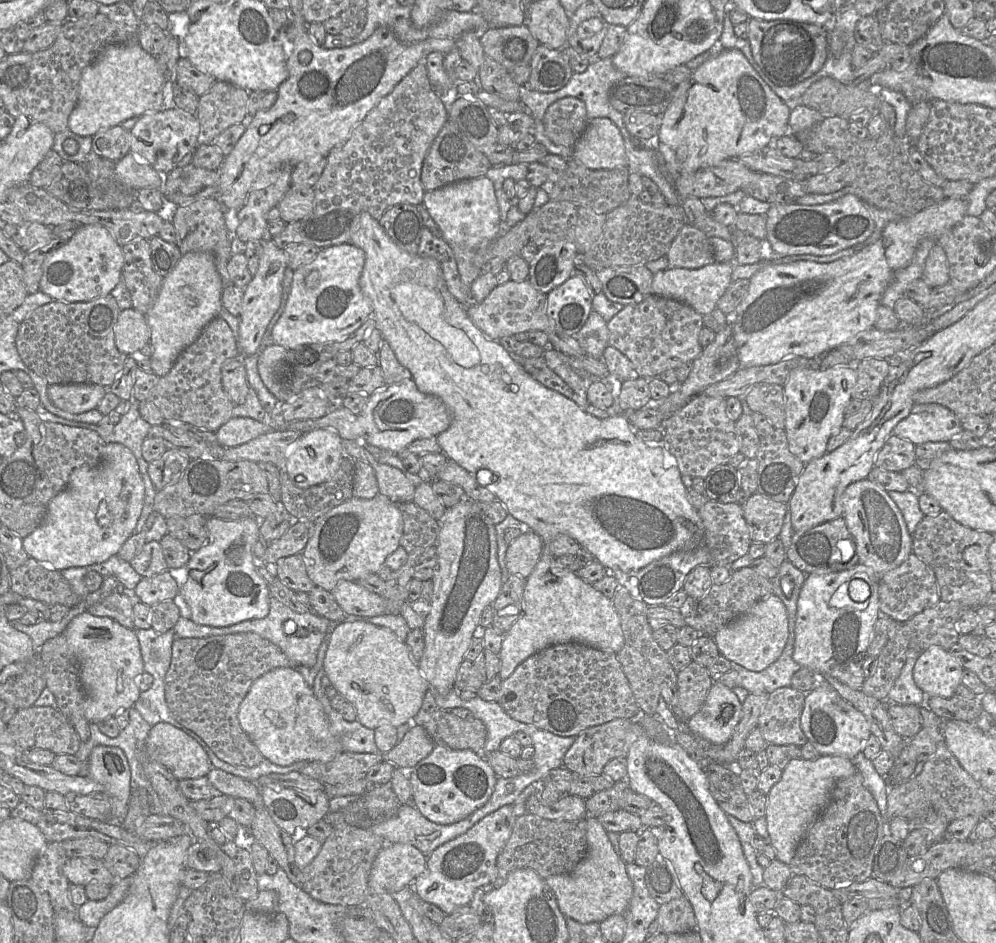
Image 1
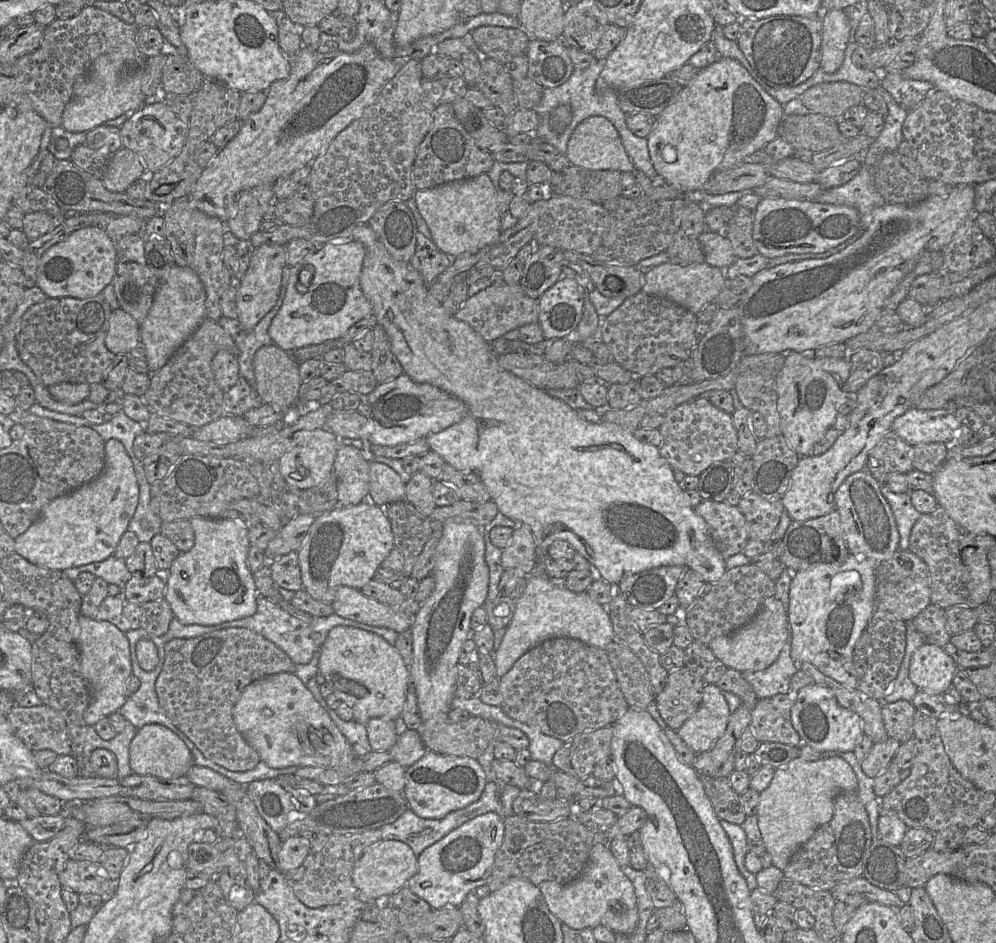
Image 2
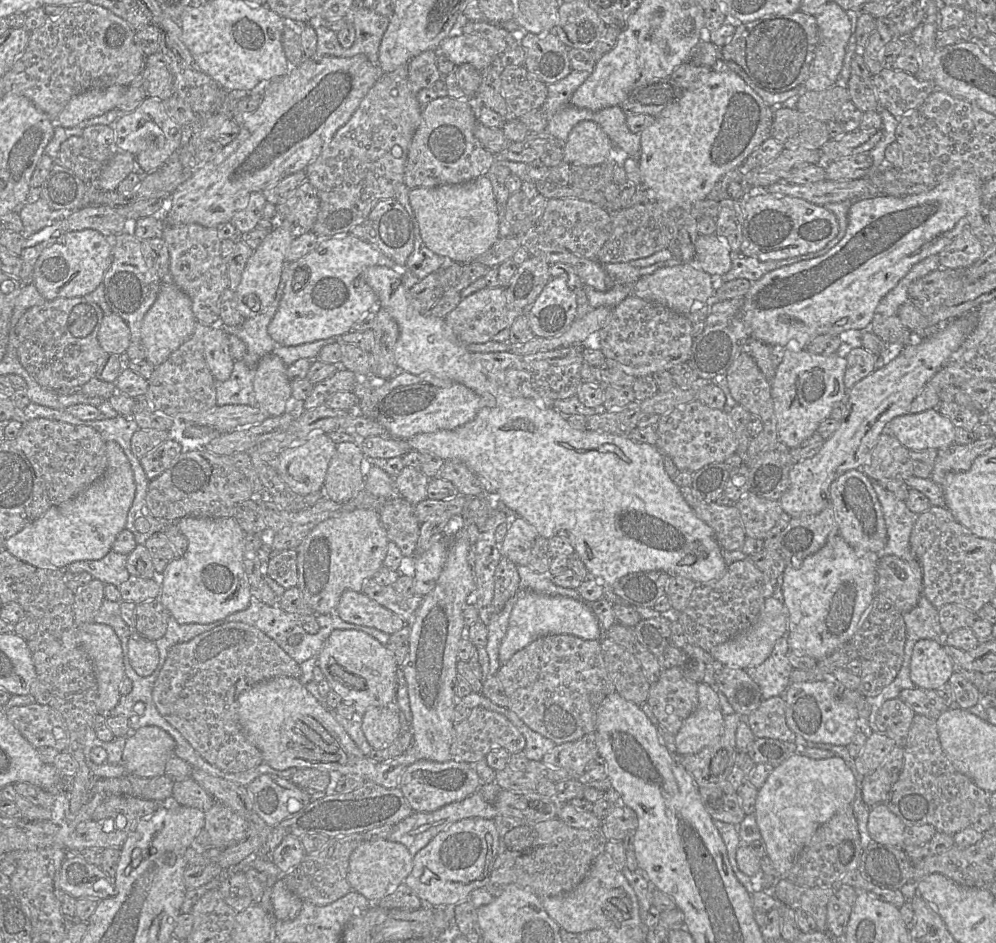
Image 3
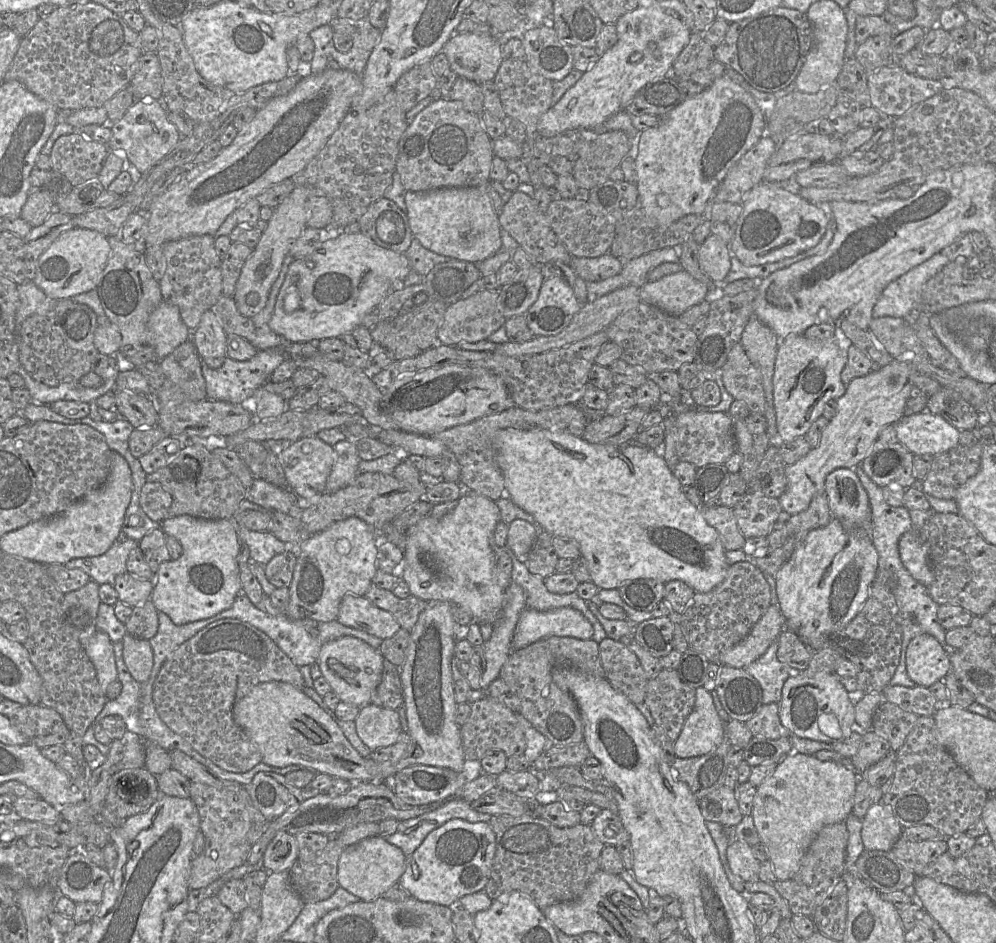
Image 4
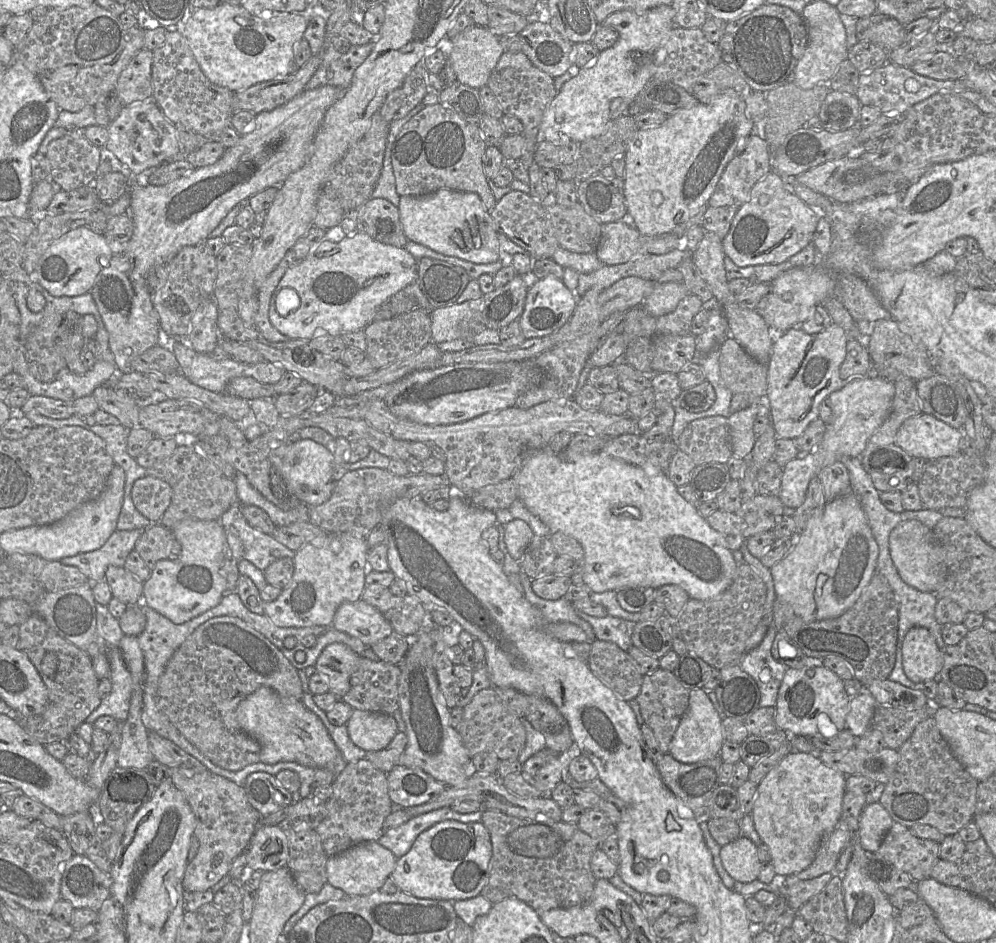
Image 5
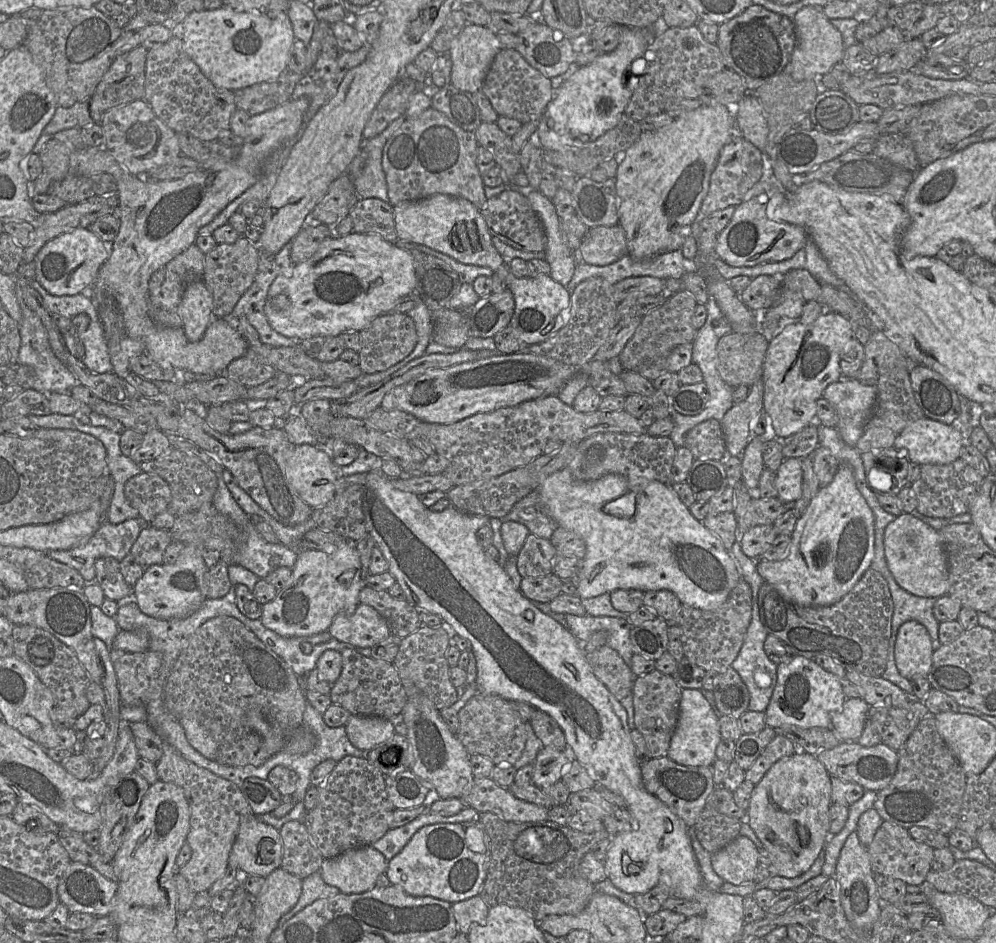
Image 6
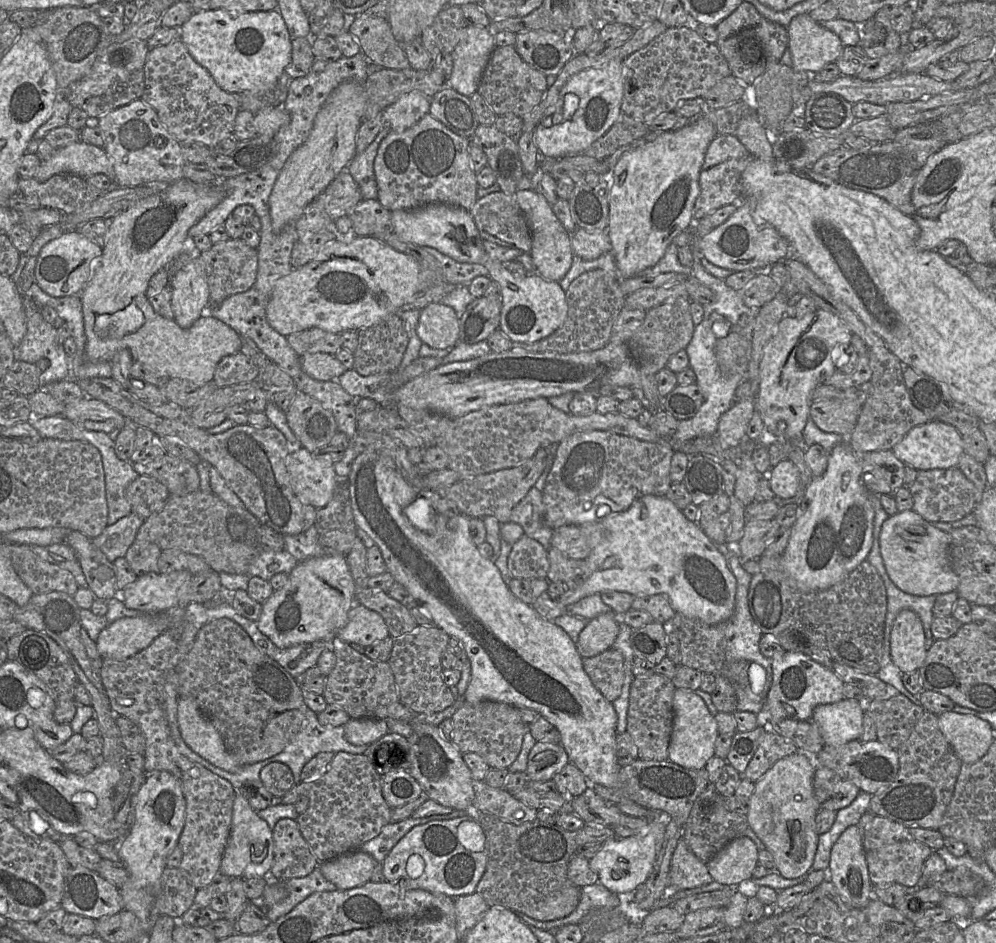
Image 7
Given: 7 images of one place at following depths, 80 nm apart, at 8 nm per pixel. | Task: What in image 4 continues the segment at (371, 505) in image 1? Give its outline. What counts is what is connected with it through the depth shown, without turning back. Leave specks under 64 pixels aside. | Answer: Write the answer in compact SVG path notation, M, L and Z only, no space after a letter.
M349 517L333 523L323 531L312 534L296 547L298 557L289 589L289 602L284 614L290 619L312 619L329 622L337 619L340 602L346 594L364 596L377 572L378 534L363 520Z

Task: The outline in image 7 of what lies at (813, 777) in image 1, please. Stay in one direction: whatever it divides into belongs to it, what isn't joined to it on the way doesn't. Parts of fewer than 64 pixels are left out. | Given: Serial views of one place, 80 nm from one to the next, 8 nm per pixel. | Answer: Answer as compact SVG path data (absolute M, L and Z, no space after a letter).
M798 751L777 761L755 782L754 792L747 805L746 817L750 828L772 854L778 874L786 879L796 879L810 873L817 850L819 834L815 830L815 817L820 808L813 789L816 768L817 765L814 765L808 756Z

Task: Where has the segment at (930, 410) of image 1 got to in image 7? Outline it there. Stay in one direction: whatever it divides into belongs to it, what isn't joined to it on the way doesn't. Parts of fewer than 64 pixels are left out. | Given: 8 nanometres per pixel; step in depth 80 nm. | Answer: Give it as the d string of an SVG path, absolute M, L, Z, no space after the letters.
M930 420L925 424L912 428L892 448L892 451L905 465L918 471L947 469L958 465L960 456L964 452L963 437L954 426L939 420Z

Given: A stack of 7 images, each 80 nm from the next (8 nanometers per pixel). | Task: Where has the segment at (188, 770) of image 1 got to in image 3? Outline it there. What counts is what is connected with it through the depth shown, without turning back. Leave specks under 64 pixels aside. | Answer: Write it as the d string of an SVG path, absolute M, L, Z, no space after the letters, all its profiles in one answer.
M144 726L131 731L126 739L122 764L127 773L138 777L160 777L167 761L175 756L175 740L157 726Z

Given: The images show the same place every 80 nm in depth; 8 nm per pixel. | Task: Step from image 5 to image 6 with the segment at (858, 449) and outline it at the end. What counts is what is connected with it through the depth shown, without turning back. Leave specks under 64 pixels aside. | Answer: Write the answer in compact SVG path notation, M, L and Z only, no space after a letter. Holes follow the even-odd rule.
M840 379L829 384L821 397L828 400L836 410L836 429L843 441L855 447L874 409L876 385L866 385L856 379ZM786 458L776 471L775 487L778 498L784 502L795 502L802 494L803 458Z

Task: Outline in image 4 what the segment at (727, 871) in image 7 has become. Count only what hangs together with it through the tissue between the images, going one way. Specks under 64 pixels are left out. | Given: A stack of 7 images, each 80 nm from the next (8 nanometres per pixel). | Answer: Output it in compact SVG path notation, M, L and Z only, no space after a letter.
M740 840L731 842L727 848L727 859L732 873L744 882L759 880L761 862L755 858L748 843Z

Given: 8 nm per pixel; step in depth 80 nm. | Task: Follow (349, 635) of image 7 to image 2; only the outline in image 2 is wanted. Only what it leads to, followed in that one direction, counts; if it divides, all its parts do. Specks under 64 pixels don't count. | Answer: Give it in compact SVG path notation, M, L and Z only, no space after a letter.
M349 586L337 589L331 605L334 613L343 618L389 628L398 634L410 629L413 624L413 618L396 613L385 604L367 597L360 589Z

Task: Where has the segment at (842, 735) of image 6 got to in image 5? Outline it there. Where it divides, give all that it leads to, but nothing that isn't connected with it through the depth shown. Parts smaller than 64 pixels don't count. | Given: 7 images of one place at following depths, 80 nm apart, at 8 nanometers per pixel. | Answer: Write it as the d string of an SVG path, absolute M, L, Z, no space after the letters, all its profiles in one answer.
M865 687L863 692L851 697L849 712L846 716L846 729L855 737L862 737L871 728L877 705L875 698Z

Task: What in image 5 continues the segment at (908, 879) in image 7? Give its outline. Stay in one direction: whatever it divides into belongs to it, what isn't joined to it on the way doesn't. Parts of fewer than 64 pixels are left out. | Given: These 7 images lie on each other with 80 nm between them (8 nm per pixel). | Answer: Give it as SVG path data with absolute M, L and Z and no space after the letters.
M894 821L875 853L919 882L929 877L939 859L939 850L940 843L918 838L908 827Z

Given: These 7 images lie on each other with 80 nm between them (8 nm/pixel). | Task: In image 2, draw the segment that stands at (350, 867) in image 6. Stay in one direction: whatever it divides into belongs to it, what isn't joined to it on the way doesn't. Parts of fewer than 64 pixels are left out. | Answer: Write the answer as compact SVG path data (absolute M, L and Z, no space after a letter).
M381 840L369 846L355 863L352 880L364 898L375 901L378 898L388 897L407 885L417 870L417 856L406 843L398 840Z

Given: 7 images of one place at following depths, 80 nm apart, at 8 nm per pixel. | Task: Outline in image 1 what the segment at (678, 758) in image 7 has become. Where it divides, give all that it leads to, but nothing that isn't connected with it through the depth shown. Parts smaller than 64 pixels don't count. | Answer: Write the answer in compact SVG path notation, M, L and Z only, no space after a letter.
M713 684L701 709L687 722L688 731L716 745L730 739L742 717L742 702L731 689Z

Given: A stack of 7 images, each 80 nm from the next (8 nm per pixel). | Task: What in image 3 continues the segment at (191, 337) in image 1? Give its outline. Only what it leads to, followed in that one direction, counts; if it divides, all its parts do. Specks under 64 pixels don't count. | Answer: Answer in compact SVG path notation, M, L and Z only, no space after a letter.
M170 280L163 281L158 297L145 315L142 324L141 343L146 351L146 360L155 367L162 364L192 336L197 324L189 296Z

